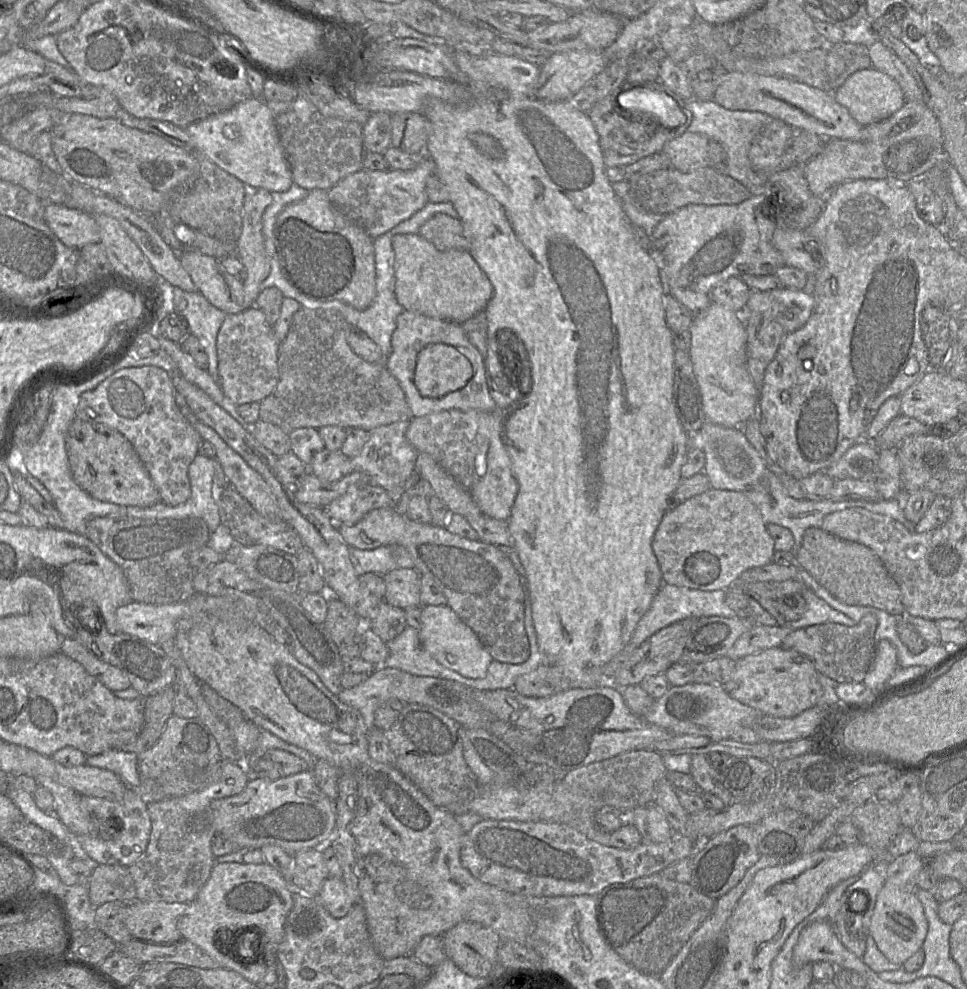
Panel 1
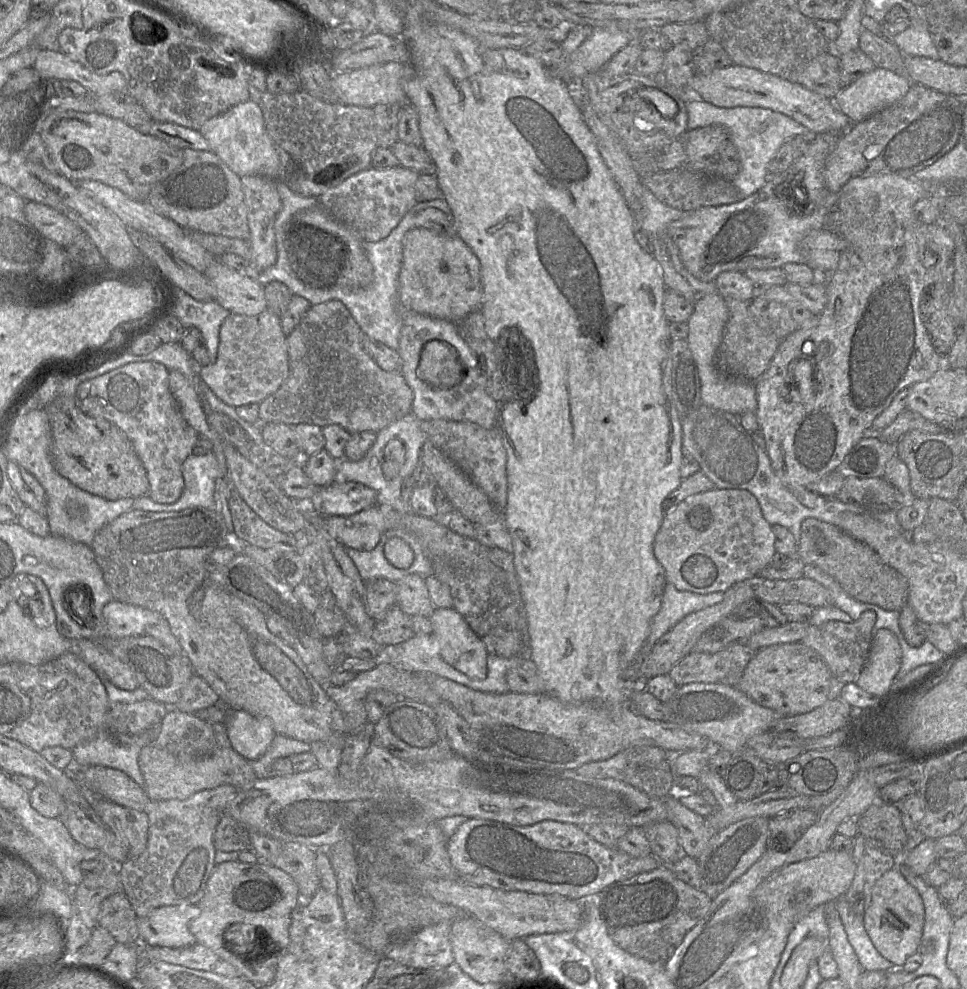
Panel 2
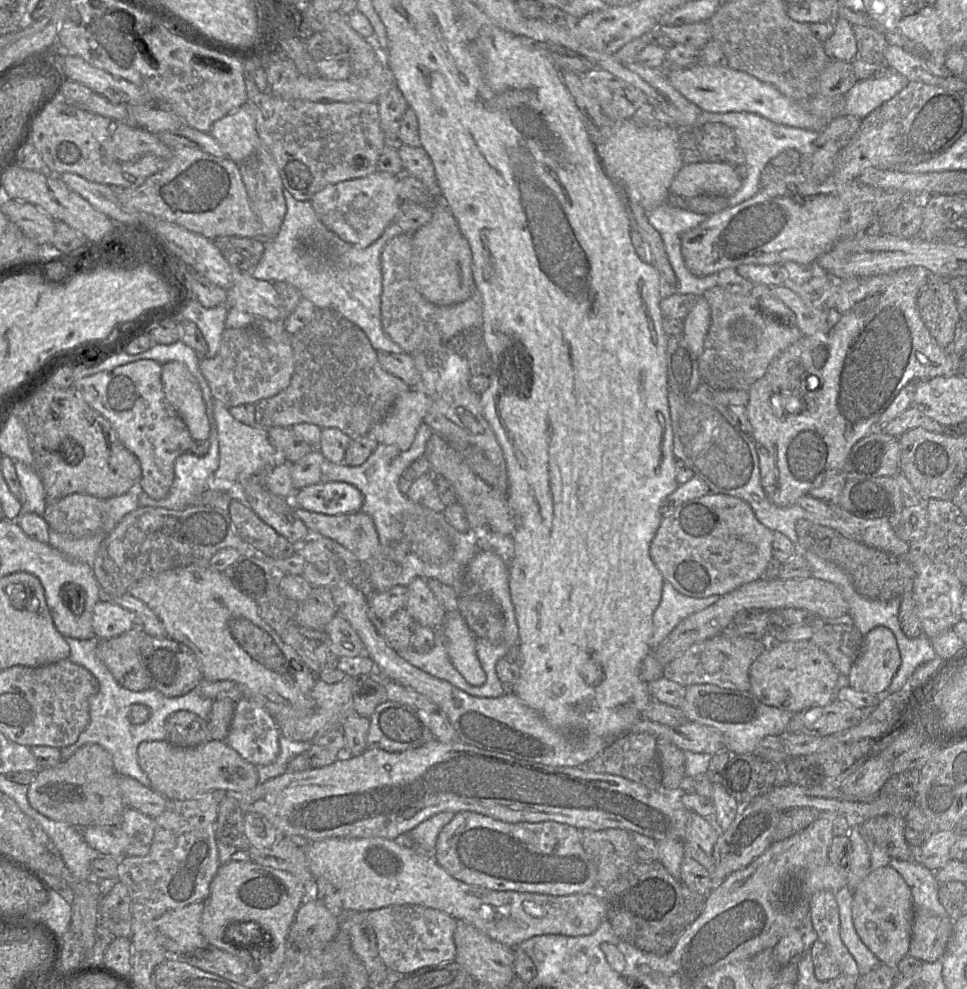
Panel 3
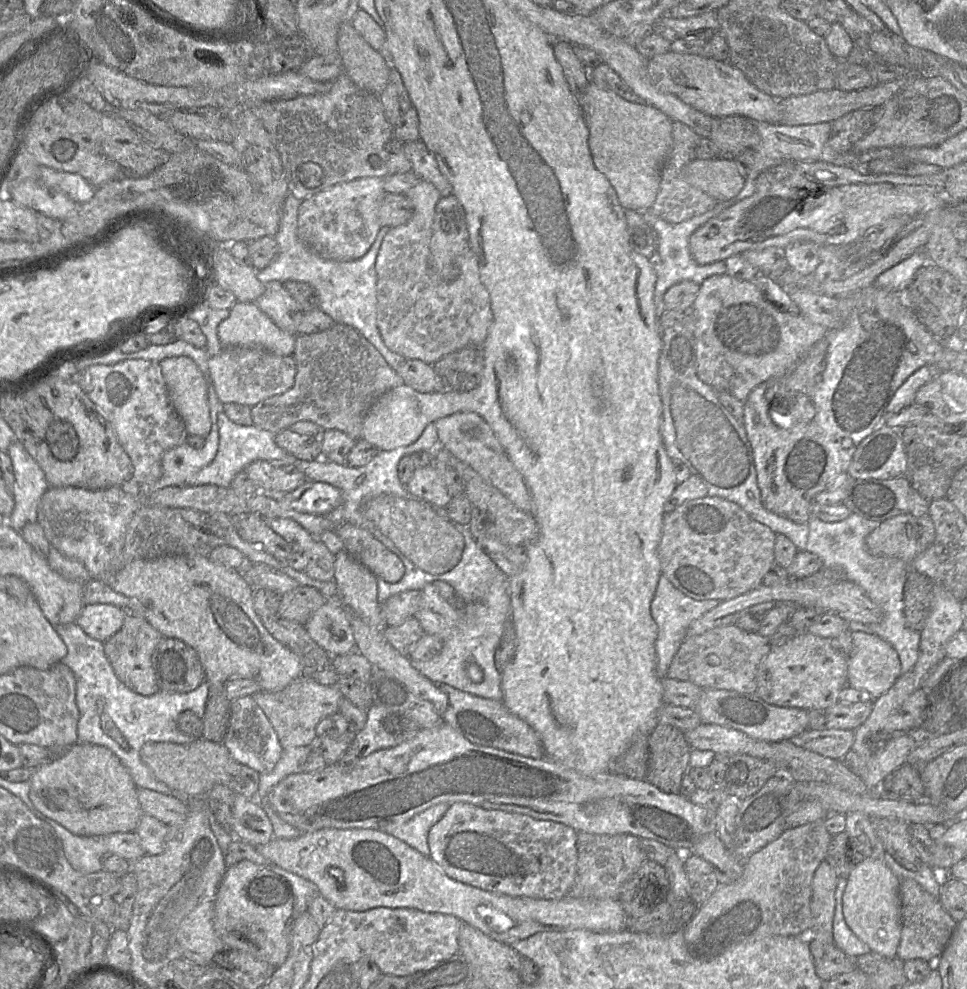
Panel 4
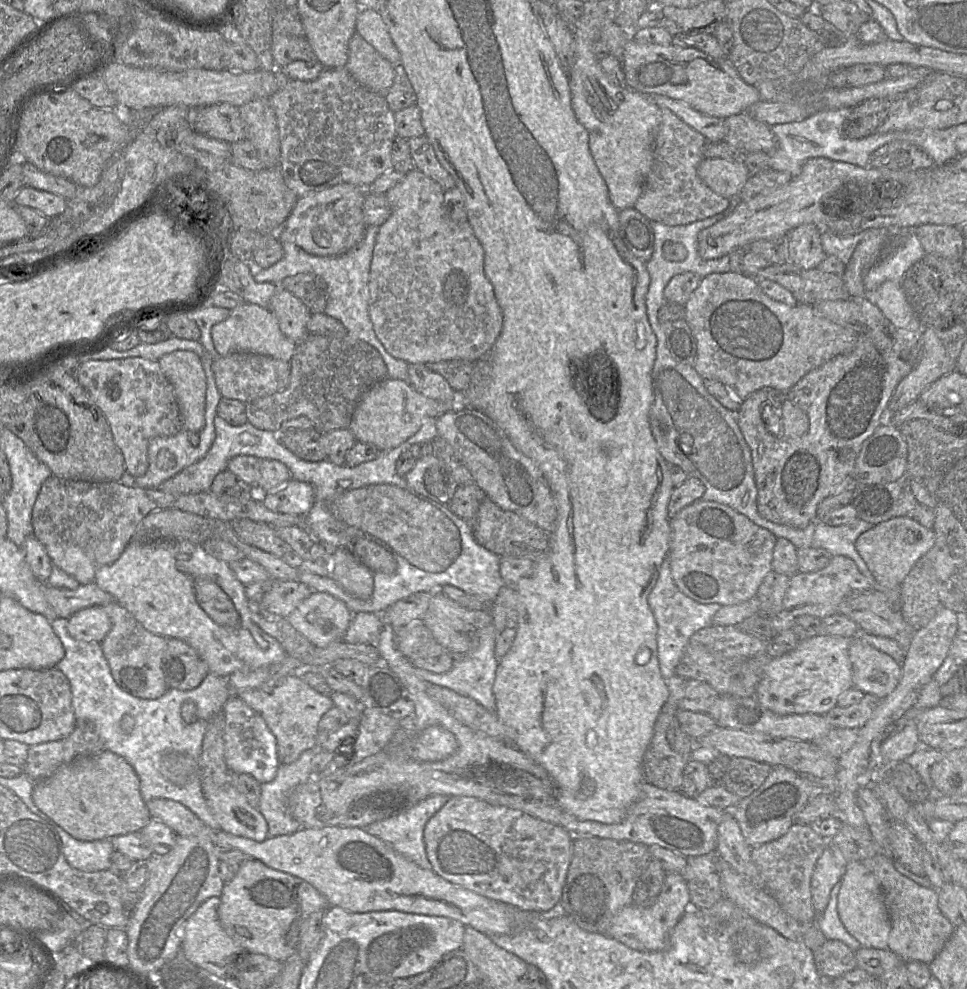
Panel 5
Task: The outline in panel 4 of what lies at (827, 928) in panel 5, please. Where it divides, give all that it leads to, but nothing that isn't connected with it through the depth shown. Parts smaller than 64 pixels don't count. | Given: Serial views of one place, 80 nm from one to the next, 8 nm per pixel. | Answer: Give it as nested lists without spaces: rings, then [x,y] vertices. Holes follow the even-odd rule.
[[[840,877],[835,891],[835,914],[833,918],[834,944],[852,959],[871,951],[869,946],[859,939],[847,925],[843,915],[842,898],[847,885],[847,879]]]

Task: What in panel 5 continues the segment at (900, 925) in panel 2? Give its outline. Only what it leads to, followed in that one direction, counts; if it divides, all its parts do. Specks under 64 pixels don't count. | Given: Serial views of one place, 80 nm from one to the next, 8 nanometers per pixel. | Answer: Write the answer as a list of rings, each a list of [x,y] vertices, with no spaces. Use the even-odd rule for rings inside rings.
[[[861,861],[848,863],[841,879],[837,908],[845,928],[858,940],[862,947],[888,948],[892,926],[883,892],[875,875]]]

